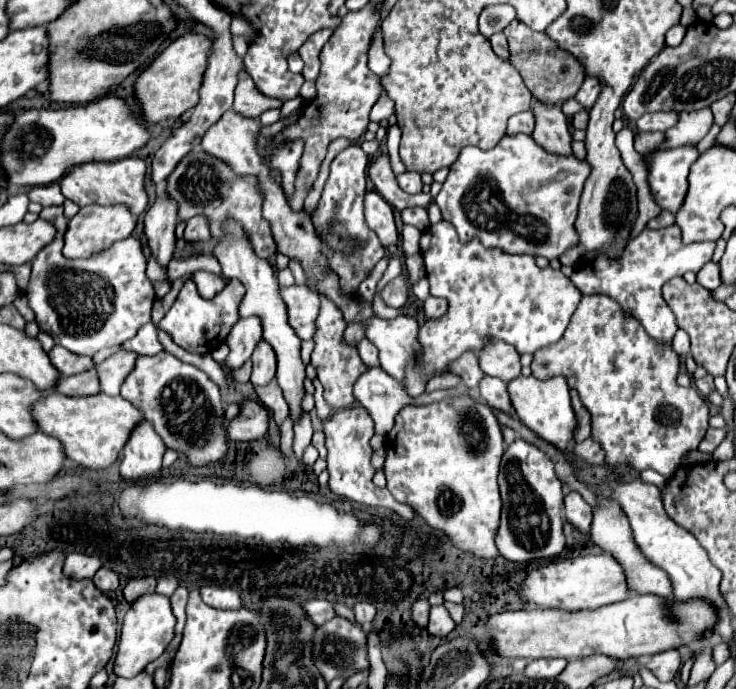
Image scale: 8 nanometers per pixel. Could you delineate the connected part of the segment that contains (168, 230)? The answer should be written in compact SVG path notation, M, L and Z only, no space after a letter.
M160 191L156 195L154 205L144 215L144 235L148 239L152 255L164 267L174 255L176 221L178 221L178 203L172 197L168 197L166 191Z

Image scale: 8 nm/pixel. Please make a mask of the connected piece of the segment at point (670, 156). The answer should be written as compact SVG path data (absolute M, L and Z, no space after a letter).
M696 145L654 151L648 155L648 185L650 193L662 209L676 213L688 189L688 169L700 157Z

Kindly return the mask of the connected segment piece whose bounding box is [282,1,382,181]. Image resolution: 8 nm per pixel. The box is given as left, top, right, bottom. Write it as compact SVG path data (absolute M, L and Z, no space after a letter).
M368 1L368 5L364 5L360 11L348 11L346 17L342 17L342 23L320 51L320 77L316 81L318 97L304 107L296 125L282 131L286 137L306 137L306 153L302 155L302 181L314 181L318 177L318 169L324 161L330 141L338 137L358 141L366 133L370 109L382 93L380 77L368 69L368 49L380 23L380 11L382 5Z

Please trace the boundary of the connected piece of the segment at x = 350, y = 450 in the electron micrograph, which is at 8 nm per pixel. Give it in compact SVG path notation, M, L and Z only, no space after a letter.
M360 405L342 409L342 411L330 415L330 443L326 443L326 449L328 449L326 461L328 461L328 473L330 473L328 487L334 489L336 495L348 497L356 503L364 503L368 507L386 507L410 523L414 519L414 511L408 505L394 501L394 497L390 495L388 489L380 489L372 483L374 467L370 463L372 449L368 443L372 435L374 435L374 421L372 421L370 413Z

